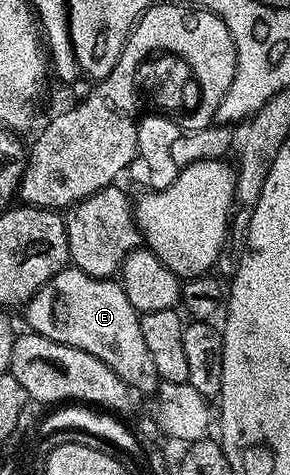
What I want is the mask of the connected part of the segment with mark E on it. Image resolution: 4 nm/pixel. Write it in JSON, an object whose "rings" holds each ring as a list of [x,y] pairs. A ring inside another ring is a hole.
{"rings":[[[64,267],[57,278],[46,283],[23,308],[28,330],[51,341],[83,349],[91,357],[99,357],[130,388],[156,392],[159,387],[155,361],[143,342],[141,315],[127,301],[120,282],[112,278],[96,279],[78,267]]]}

